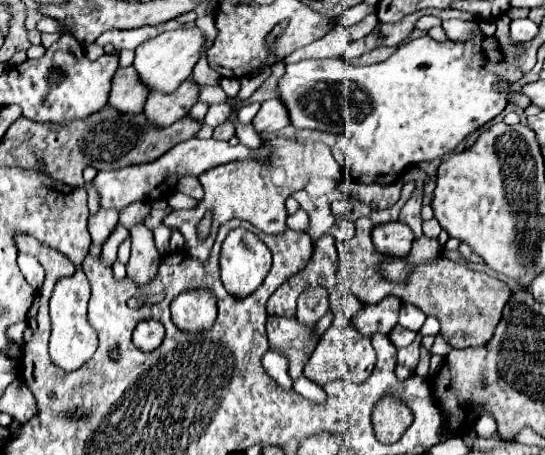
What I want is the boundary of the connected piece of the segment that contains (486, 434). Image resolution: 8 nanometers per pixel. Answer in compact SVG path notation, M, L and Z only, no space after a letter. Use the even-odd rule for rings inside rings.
M482 415L476 425L474 425L474 431L478 437L482 439L492 439L496 435L496 421L490 417L490 415Z

